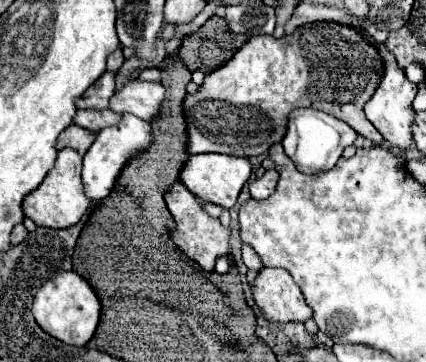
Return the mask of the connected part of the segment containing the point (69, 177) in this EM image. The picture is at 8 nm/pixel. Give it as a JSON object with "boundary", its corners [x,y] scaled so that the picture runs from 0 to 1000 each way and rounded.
{"boundary":[[[146,412],[136,417],[131,456],[117,467],[117,478],[103,489],[103,500],[66,533],[52,555],[52,583],[61,599],[70,599],[94,627],[122,627],[122,633],[150,633],[178,622],[192,594],[211,577],[211,555],[197,539],[197,517],[188,500],[192,472],[192,428],[183,428],[174,412]]]}

